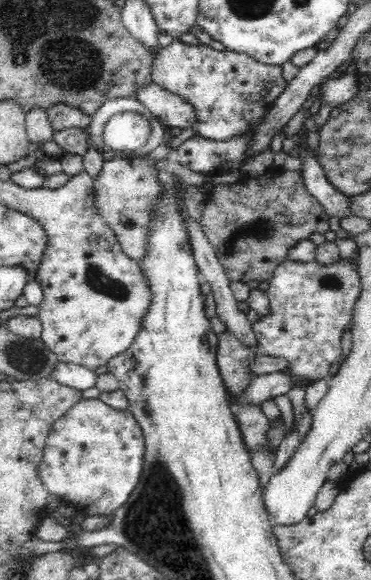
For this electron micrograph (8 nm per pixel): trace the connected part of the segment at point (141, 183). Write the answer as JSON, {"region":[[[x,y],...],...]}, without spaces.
{"region":[[[145,152],[129,159],[123,155],[108,154],[101,175],[95,179],[95,206],[101,218],[117,234],[123,244],[123,253],[140,262],[147,254],[147,237],[151,233],[151,210],[147,209],[151,209],[151,205],[155,205],[155,197],[163,193],[163,183],[155,163],[157,160],[145,156]]]}

